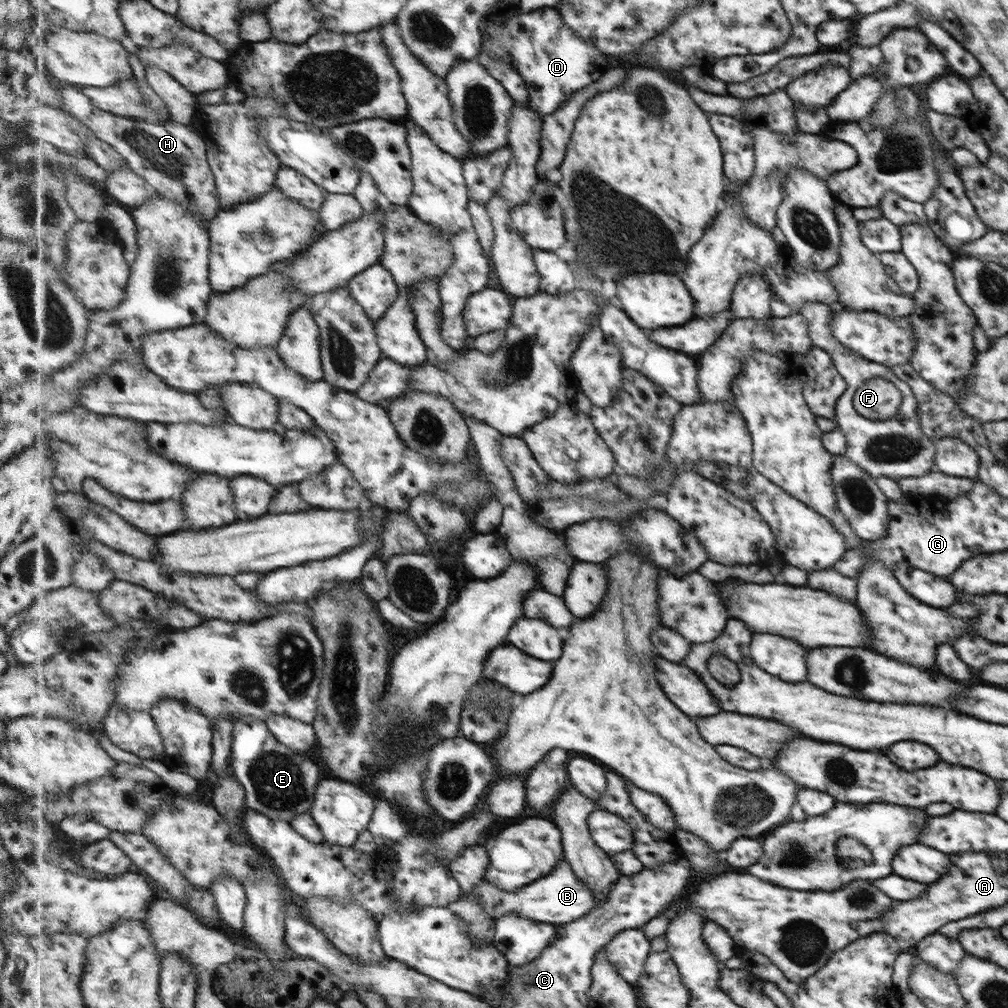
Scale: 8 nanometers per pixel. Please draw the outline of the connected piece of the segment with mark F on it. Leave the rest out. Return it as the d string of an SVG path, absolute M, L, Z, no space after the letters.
M807 304L793 312L799 313L806 320L808 339L812 346L824 350L830 356L835 371L845 381L846 389L835 403L833 418L836 429L845 437L844 458L862 467L871 478L876 480L878 477L886 477L894 481L899 478L922 477L925 473L934 470L934 443L922 433L917 415L917 401L909 384L895 376L889 367L859 356L836 340L830 331L833 311L825 304Z

